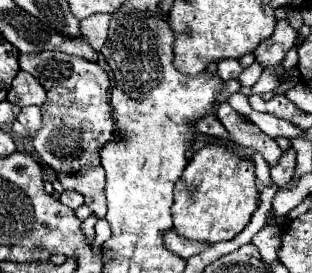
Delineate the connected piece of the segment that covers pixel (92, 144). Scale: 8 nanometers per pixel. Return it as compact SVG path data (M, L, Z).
M46 50L46 52L38 52L38 54L20 54L18 62L20 62L20 70L36 76L40 80L40 84L44 86L44 90L48 92L48 102L44 102L40 108L42 110L42 126L36 132L32 146L36 148L42 162L46 162L50 168L56 170L62 186L66 190L80 192L84 196L86 206L98 218L104 218L106 216L106 200L104 200L106 176L104 176L104 168L100 164L100 148L108 140L112 140L114 132L116 132L116 120L112 120L112 106L110 106L110 78L108 78L108 74L96 62L68 56L64 52L58 54L58 52Z

